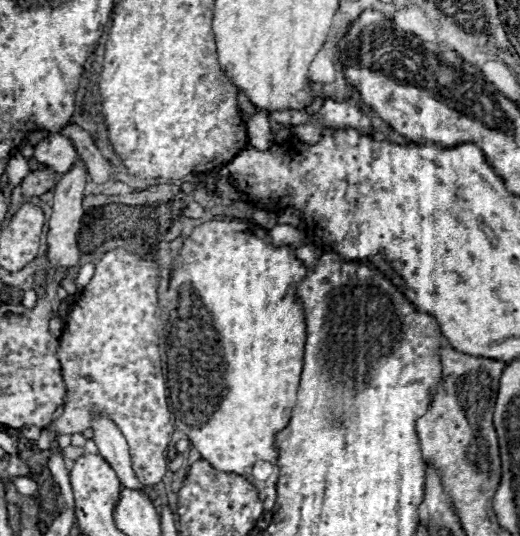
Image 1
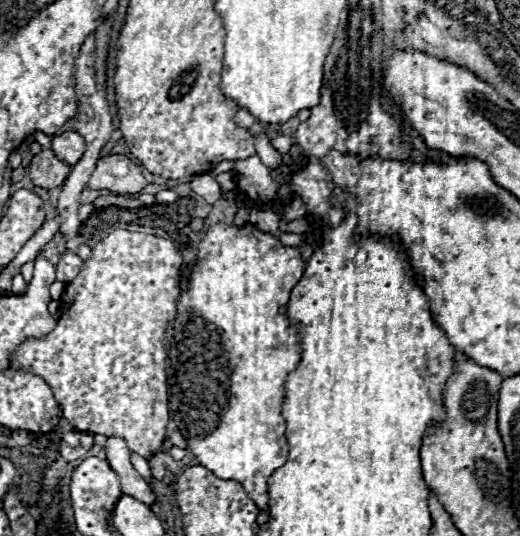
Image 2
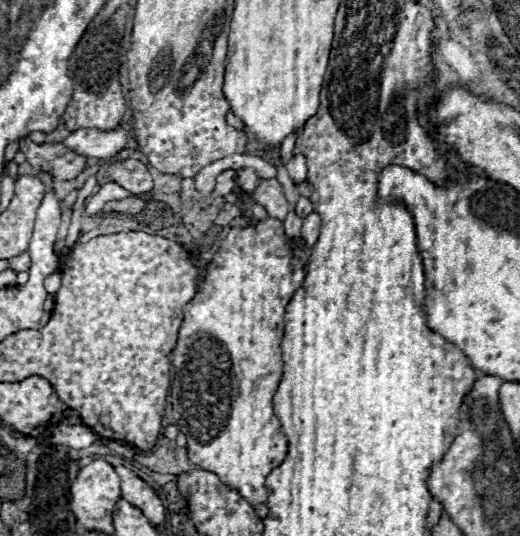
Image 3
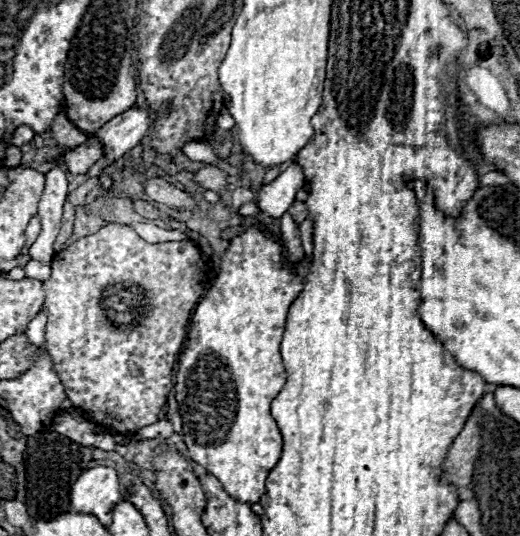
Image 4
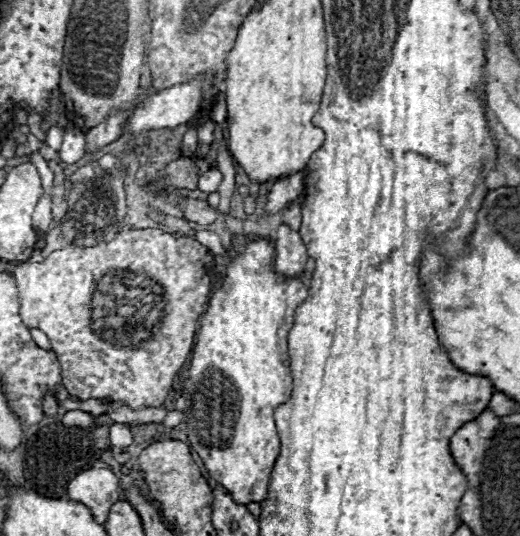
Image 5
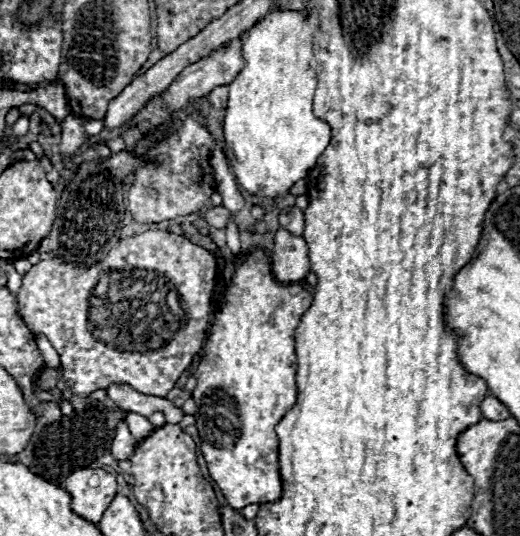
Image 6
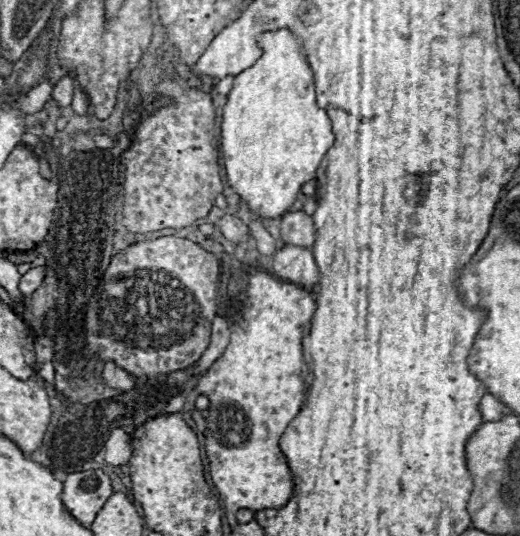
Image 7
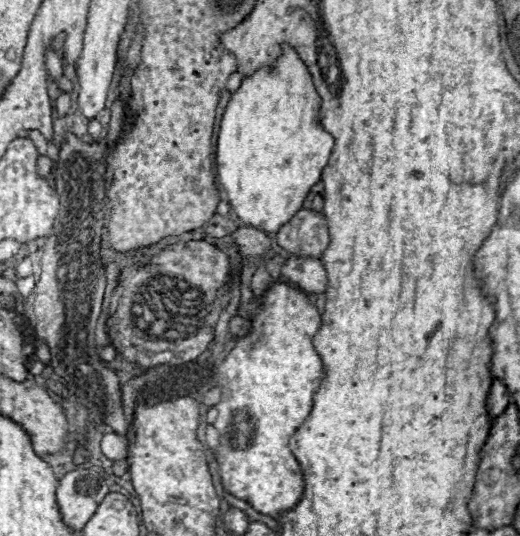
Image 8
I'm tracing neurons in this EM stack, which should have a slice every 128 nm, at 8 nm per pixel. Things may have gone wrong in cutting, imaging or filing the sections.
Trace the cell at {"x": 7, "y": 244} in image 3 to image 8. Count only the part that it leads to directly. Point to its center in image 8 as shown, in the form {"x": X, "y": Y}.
{"x": 12, "y": 201}

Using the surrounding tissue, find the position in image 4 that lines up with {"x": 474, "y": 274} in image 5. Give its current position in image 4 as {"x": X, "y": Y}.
{"x": 474, "y": 274}

